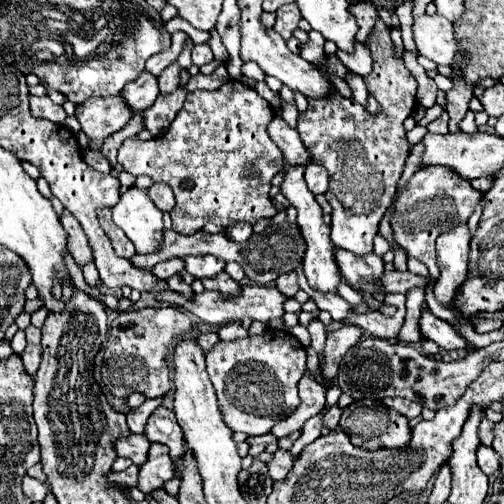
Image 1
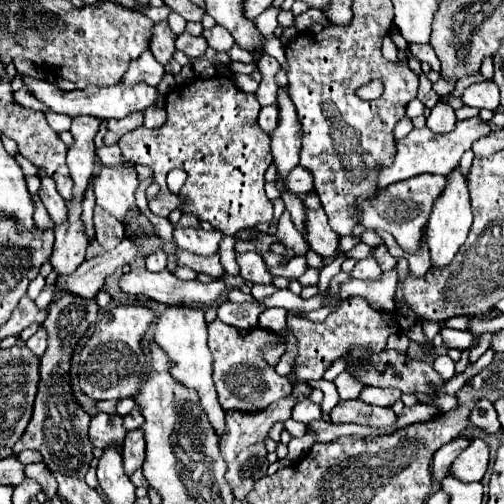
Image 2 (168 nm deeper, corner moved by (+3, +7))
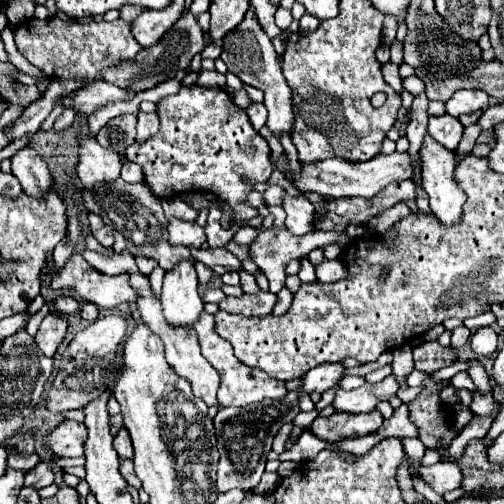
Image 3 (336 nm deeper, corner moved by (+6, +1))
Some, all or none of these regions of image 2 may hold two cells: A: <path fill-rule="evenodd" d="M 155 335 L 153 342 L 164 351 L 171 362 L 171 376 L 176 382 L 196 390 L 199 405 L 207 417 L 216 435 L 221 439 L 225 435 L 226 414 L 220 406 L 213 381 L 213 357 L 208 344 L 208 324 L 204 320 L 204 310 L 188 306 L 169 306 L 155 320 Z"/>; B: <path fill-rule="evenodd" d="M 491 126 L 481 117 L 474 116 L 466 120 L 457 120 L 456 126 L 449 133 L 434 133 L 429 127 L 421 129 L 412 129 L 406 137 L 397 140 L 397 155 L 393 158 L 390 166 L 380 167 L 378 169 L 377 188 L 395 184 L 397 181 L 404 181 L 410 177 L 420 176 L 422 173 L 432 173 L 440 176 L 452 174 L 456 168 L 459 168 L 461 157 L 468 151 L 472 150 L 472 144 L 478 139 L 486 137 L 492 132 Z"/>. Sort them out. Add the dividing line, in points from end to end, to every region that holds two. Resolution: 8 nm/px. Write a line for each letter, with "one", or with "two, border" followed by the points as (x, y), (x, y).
A: one
B: one

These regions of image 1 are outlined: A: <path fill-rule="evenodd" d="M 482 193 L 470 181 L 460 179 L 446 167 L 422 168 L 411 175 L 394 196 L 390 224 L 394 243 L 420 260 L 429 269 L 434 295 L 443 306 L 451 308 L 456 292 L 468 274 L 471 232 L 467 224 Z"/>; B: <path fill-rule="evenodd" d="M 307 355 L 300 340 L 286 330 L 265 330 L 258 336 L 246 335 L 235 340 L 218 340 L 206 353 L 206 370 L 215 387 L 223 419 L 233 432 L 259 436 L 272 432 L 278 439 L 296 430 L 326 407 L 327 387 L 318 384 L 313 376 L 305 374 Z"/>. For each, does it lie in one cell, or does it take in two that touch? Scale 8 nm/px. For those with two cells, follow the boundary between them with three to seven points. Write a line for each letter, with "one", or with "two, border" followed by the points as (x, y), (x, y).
A: two, border (466, 223), (456, 223), (441, 232), (434, 239), (435, 263), (439, 273), (433, 280)
B: two, border (304, 373), (297, 382), (298, 406), (282, 418), (270, 431)

